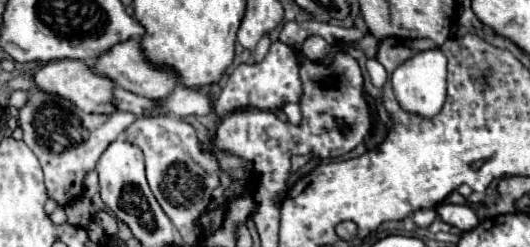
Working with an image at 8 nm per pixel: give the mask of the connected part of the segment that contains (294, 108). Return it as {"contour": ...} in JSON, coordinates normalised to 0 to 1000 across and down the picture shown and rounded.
{"contour":[[[540,417],[530,445],[536,453],[545,494],[549,494],[551,502],[560,506],[568,494],[570,470],[568,470],[566,433],[562,421]]]}

